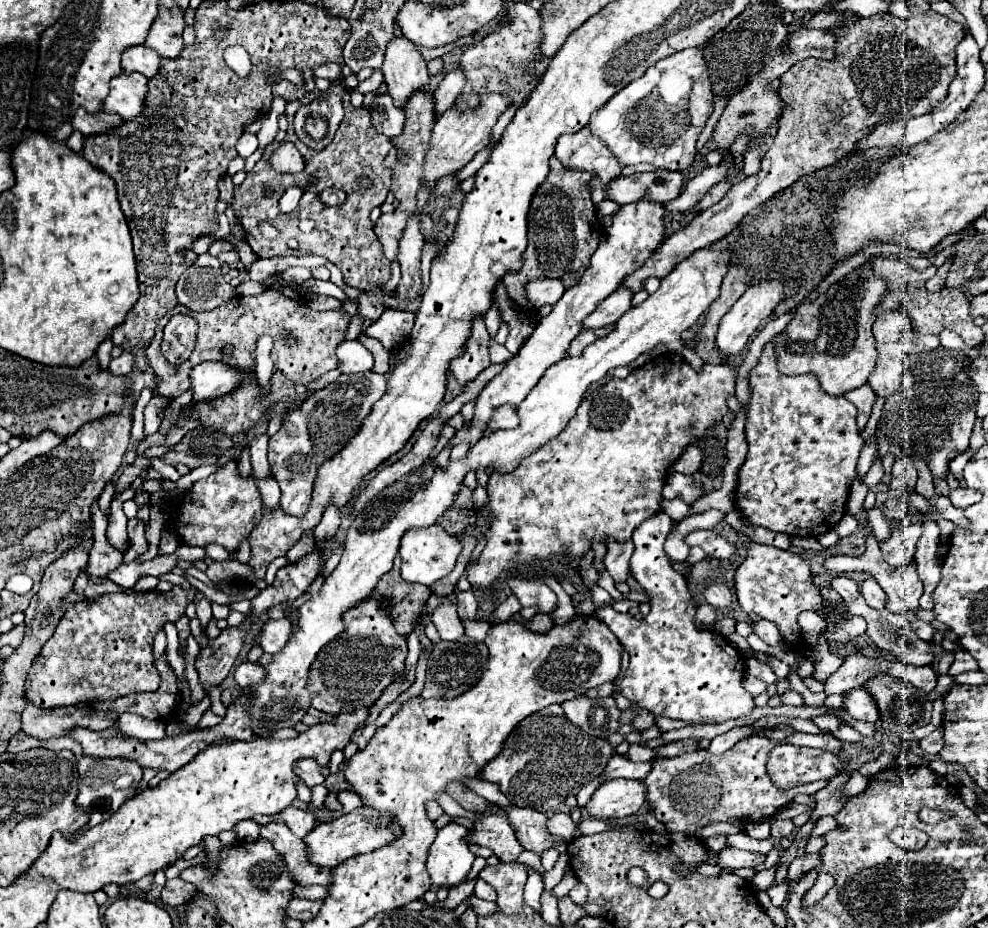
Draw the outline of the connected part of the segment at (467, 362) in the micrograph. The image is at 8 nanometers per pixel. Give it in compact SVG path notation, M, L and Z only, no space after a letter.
M483 318L473 320L473 334L469 338L469 346L465 346L465 354L453 360L451 372L455 374L461 386L467 386L475 380L491 362L489 362L489 334L483 324Z

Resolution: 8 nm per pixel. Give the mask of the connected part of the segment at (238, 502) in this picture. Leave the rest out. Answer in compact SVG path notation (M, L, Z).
M229 462L227 466L213 472L209 478L199 480L187 490L187 494L179 500L175 530L183 544L189 546L205 546L205 544L221 544L225 550L235 552L239 542L249 536L249 532L261 520L261 494L255 486L255 478L249 476L243 480L239 476L239 466Z

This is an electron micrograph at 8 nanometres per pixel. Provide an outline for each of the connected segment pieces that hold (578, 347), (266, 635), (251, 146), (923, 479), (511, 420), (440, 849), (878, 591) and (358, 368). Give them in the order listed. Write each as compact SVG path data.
M615 324L597 328L597 330L583 330L583 332L577 334L577 338L571 342L571 346L569 346L569 350L565 352L565 356L581 356L583 350L585 350L593 340L599 340L599 338L603 338L605 334L609 334L609 332L613 330L613 326L615 326Z
M289 618L283 620L267 620L261 628L261 640L259 646L263 648L263 652L269 654L277 654L289 640L293 630L293 624Z
M243 132L243 136L237 140L235 148L237 148L237 154L241 158L249 158L257 150L257 136L249 134L249 132Z
M915 458L915 466L919 470L919 478L917 478L917 484L915 484L915 492L921 494L921 496L925 496L925 498L931 498L931 494L935 494L931 470L927 468L927 464L921 458Z
M505 404L505 406L499 406L499 408L493 412L493 416L491 416L491 420L489 420L487 428L489 428L489 430L513 428L513 426L517 426L517 422L519 422L519 418L517 418L515 406Z
M455 822L443 826L437 832L427 858L427 870L435 886L451 888L465 880L475 860L475 854L471 854L469 844L463 840L465 836L467 828Z
M867 578L865 582L861 582L861 594L863 594L865 602L867 602L871 608L885 608L887 594L885 594L885 590L877 584L875 578Z
M359 340L341 342L337 346L337 360L339 360L339 370L343 374L357 374L373 368L373 356Z

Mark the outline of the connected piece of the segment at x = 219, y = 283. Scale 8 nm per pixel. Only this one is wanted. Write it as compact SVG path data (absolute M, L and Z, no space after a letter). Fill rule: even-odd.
M211 254L197 256L195 264L189 266L181 274L181 278L177 282L177 298L179 298L179 302L183 306L187 306L189 310L195 310L195 312L209 312L209 310L217 308L219 304L231 300L233 296L235 296L235 290L231 288L231 284L221 274L221 262Z

